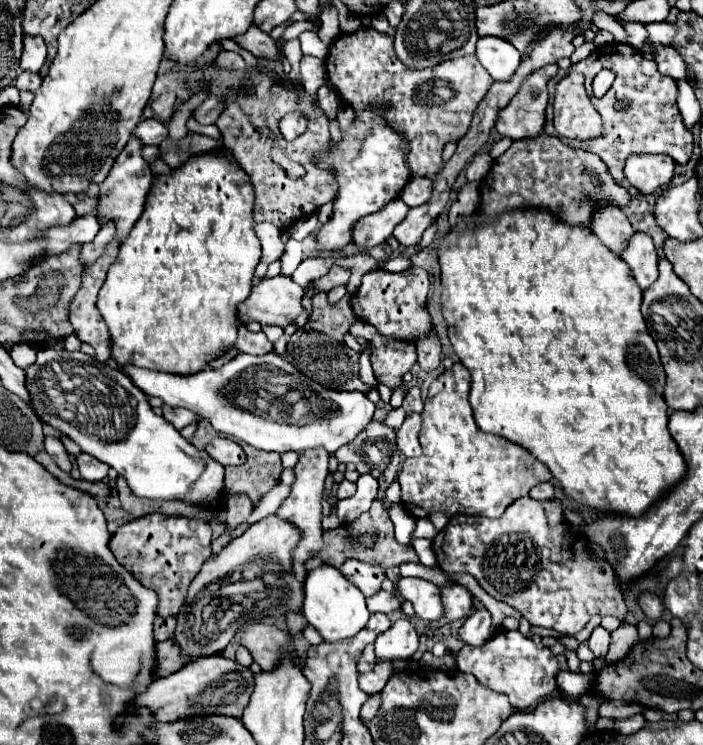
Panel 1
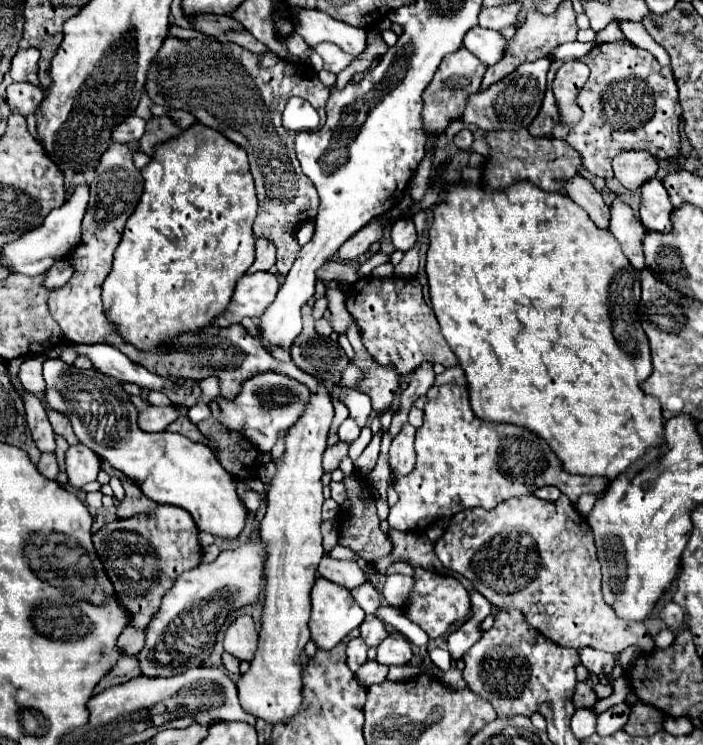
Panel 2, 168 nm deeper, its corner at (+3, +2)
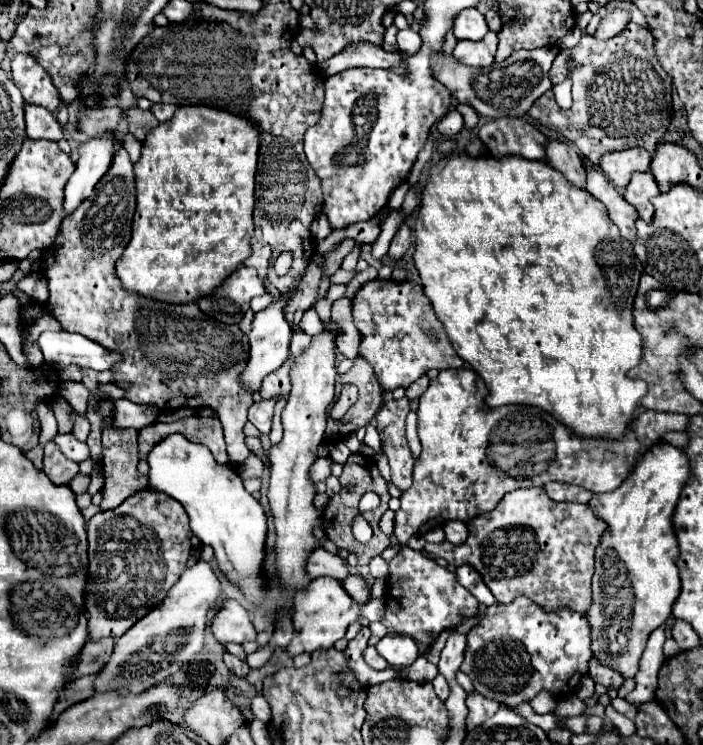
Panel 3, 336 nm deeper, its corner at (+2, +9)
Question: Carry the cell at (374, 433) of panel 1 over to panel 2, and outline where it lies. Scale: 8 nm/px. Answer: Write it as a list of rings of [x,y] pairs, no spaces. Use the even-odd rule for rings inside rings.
[[[337,443],[337,445],[333,445],[333,447],[329,447],[325,453],[323,453],[323,469],[327,471],[327,473],[331,473],[333,469],[337,469],[339,467],[339,461],[347,455],[347,447],[349,447],[349,443]]]

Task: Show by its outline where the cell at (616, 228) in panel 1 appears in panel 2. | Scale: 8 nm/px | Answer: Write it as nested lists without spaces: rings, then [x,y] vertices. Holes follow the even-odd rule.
[[[581,175],[571,177],[571,181],[567,181],[565,193],[579,205],[583,207],[589,217],[595,221],[595,225],[599,229],[607,229],[609,227],[609,207],[605,205],[601,193]]]

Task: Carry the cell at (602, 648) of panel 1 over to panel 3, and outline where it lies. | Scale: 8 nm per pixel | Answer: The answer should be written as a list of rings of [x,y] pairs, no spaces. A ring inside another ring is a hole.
[[[592,656],[590,658],[590,662],[588,662],[588,674],[590,674],[590,678],[594,680],[594,682],[600,682],[600,684],[604,684],[604,686],[612,686],[612,688],[620,688],[622,686],[622,682],[624,682],[624,676],[620,674],[620,672],[616,672],[614,668],[610,668],[610,666],[604,666],[596,656]]]

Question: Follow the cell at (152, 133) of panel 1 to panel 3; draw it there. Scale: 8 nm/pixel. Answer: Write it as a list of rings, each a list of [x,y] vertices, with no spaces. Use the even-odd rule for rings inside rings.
[[[80,104],[80,118],[78,124],[82,124],[82,130],[88,138],[96,138],[106,132],[116,132],[118,122],[126,116],[126,110],[122,108],[82,108]]]

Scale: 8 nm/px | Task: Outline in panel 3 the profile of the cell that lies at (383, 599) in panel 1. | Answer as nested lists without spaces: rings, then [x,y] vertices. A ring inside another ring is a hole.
[[[348,576],[344,582],[346,592],[356,600],[356,602],[368,602],[370,600],[370,588],[362,576]]]

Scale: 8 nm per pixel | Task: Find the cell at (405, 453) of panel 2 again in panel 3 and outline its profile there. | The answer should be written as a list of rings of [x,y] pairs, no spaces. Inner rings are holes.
[[[404,396],[400,400],[386,402],[380,412],[376,414],[378,432],[382,440],[382,448],[388,456],[392,482],[406,490],[412,484],[412,468],[414,468],[414,454],[406,440],[406,416],[410,412],[410,400]]]

